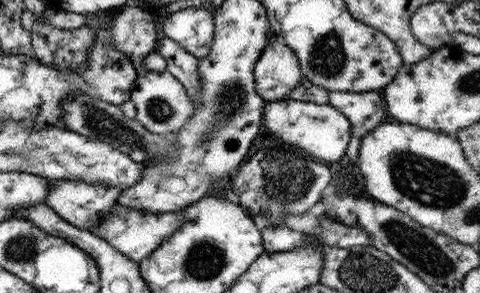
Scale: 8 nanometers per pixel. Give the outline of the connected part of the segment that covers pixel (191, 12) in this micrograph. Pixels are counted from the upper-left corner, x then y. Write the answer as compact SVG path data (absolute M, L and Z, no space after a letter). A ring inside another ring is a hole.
M186 8L167 14L161 28L164 36L195 58L209 54L214 29L210 8Z

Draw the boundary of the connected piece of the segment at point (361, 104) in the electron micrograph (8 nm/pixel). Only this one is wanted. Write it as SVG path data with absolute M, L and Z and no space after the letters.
M328 92L328 105L344 114L351 125L349 142L344 150L345 162L341 164L341 168L345 172L357 172L357 168L353 166L357 164L357 149L361 138L373 128L389 121L380 92Z

